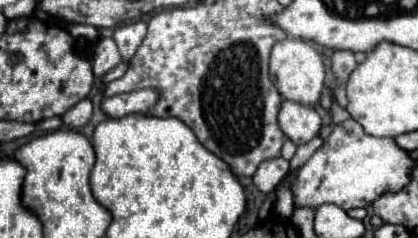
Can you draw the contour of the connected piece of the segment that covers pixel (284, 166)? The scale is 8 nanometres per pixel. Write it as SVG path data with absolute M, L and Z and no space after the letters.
M272 158L260 164L258 172L254 174L254 184L260 192L270 194L276 190L276 186L280 184L280 180L290 172L290 164L284 158Z

